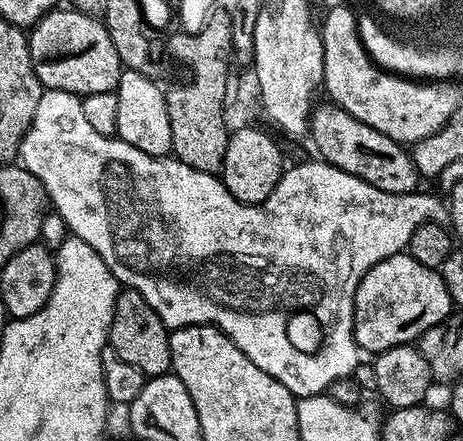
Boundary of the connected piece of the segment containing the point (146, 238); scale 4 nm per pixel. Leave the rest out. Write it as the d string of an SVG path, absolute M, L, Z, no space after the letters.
M50 88L42 91L39 98L39 106L35 106L35 118L27 130L27 134L21 140L19 153L20 167L26 168L45 188L49 196L49 202L54 213L62 216L68 231L77 236L115 274L118 285L134 288L159 314L159 318L165 327L172 330L191 326L192 324L211 324L239 346L259 370L267 370L271 378L283 382L287 390L298 398L313 396L324 393L336 380L352 377L353 371L359 363L359 349L353 340L353 295L367 270L375 266L381 260L394 256L397 252L405 252L409 247L411 234L415 234L415 226L419 226L425 220L444 221L447 216L447 208L437 196L424 196L421 190L404 192L403 194L391 194L387 190L379 190L379 186L371 186L371 182L363 182L363 178L355 178L355 174L347 174L347 170L339 170L335 166L326 164L320 158L312 158L306 164L297 164L286 167L281 174L281 181L271 190L271 194L261 204L244 204L239 202L227 190L220 175L203 170L191 170L183 161L170 158L169 156L148 156L143 150L135 150L127 142L118 140L116 136L104 136L99 134L87 123L87 117L83 114L81 105L82 97Z

